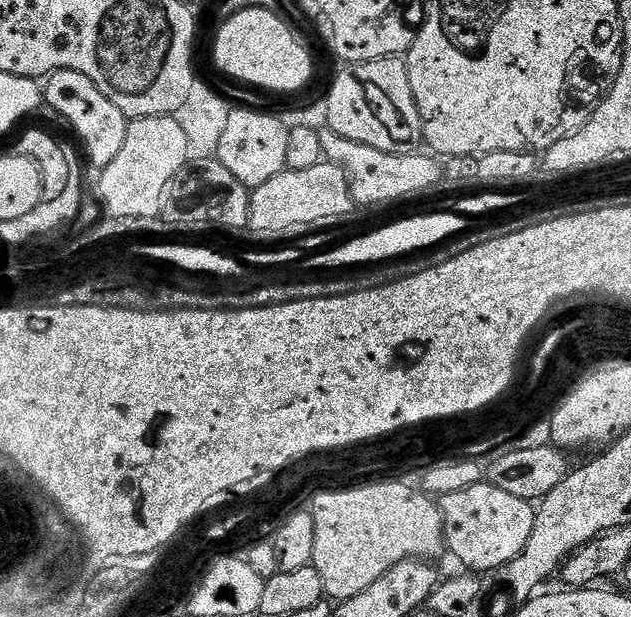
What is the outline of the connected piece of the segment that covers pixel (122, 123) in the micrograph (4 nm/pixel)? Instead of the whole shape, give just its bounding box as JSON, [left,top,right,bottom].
[45,72,129,169]

